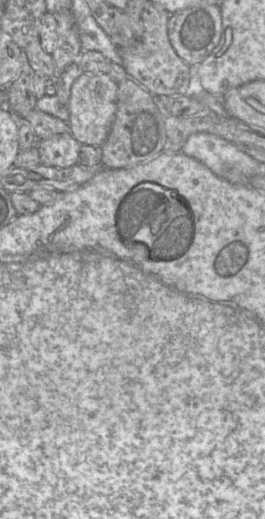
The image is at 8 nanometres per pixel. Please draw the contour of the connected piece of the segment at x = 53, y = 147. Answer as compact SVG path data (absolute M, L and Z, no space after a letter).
M63 133L48 139L40 139L33 147L38 148L41 164L70 167L78 163L81 144L71 133Z

